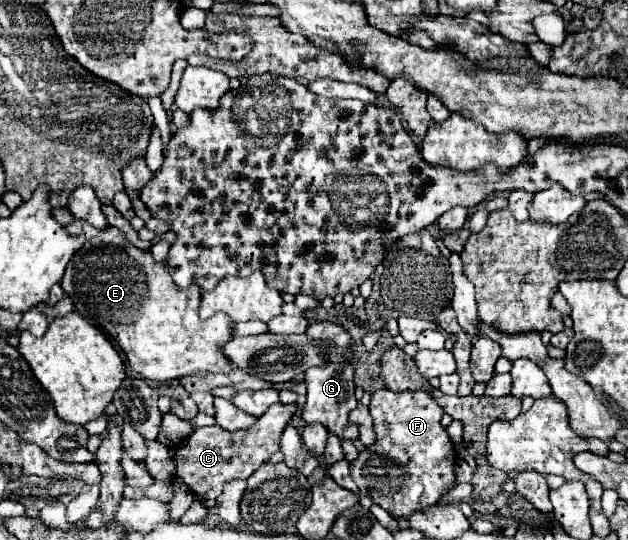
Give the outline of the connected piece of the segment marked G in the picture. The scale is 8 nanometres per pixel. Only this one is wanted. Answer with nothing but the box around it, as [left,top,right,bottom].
[302,321,358,439]

